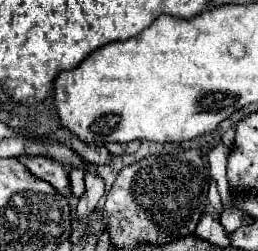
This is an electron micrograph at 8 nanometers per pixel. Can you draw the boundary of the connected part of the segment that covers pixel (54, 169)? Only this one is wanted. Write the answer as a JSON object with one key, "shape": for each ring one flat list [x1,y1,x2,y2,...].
{"shape":[[34,156,34,158,20,158,20,162,30,168,30,172,46,182,50,182,64,198,72,196,72,188,70,188,70,180,68,180,68,172,62,168,62,164,50,160,50,158,42,158,42,156]]}

